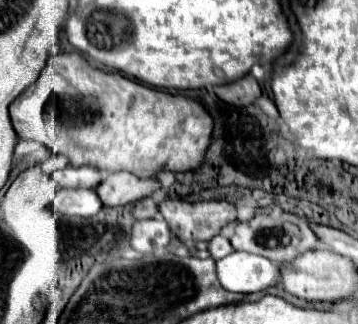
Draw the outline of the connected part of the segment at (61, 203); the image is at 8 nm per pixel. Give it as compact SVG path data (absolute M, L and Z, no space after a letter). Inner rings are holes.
M59 189L53 207L61 215L71 217L93 217L103 207L95 189Z

